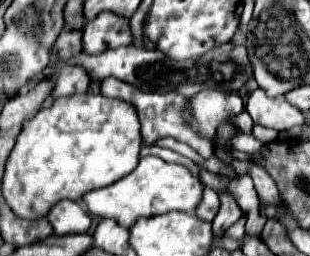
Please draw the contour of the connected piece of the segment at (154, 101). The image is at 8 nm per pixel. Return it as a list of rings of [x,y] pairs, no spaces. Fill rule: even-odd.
[[[104,80],[102,84],[102,94],[108,98],[120,98],[124,102],[130,102],[140,118],[140,130],[142,130],[142,138],[144,142],[150,146],[154,144],[158,138],[166,138],[172,136],[180,142],[186,142],[188,146],[192,146],[204,160],[208,160],[214,154],[214,146],[210,140],[206,140],[204,136],[200,136],[190,124],[188,124],[188,98],[180,96],[178,92],[168,92],[168,94],[148,94],[148,92],[140,92],[140,88],[122,82],[122,80]],[[190,126],[190,128],[188,128]]]

